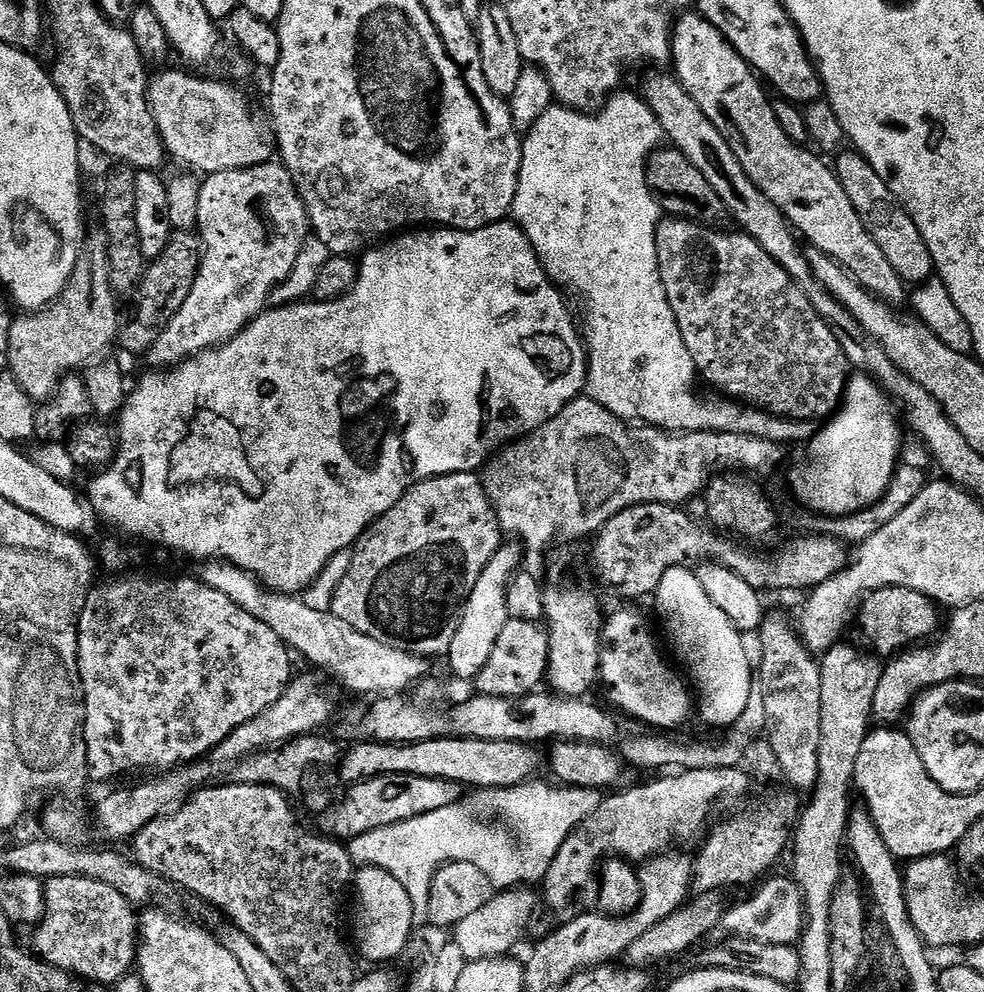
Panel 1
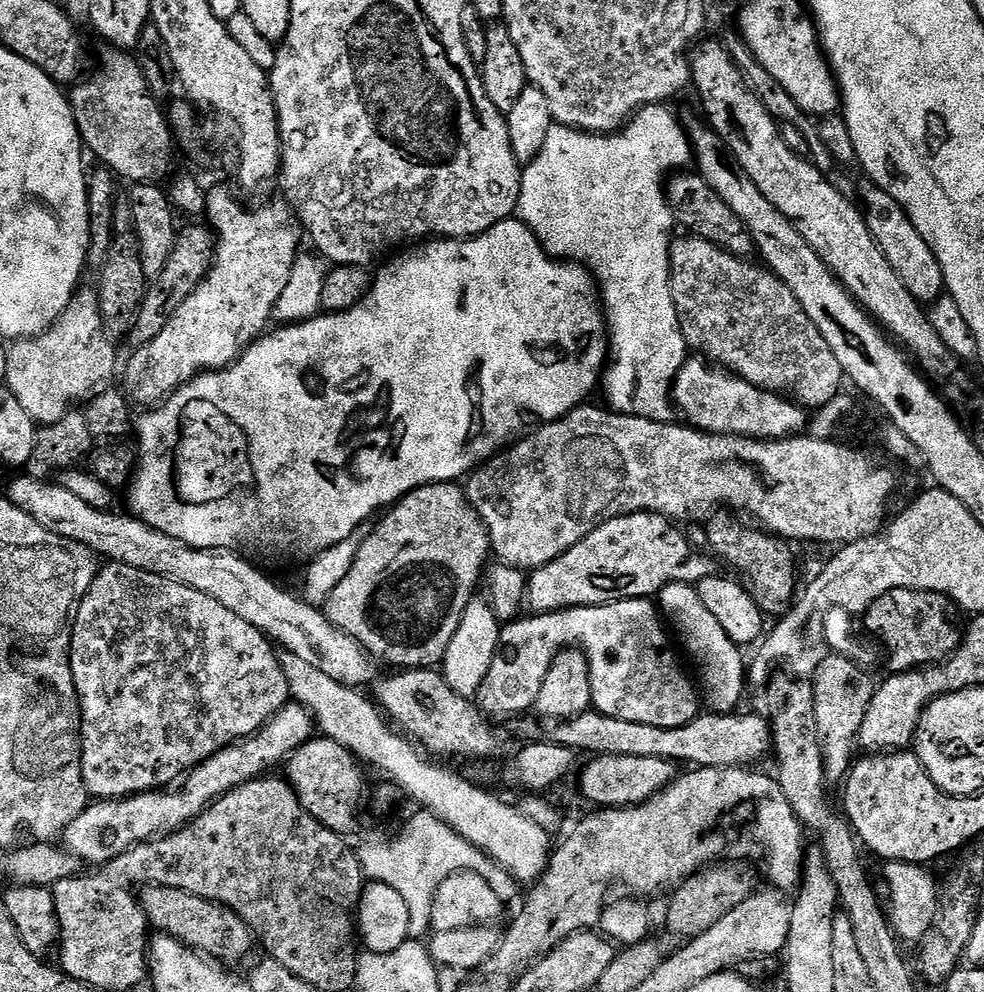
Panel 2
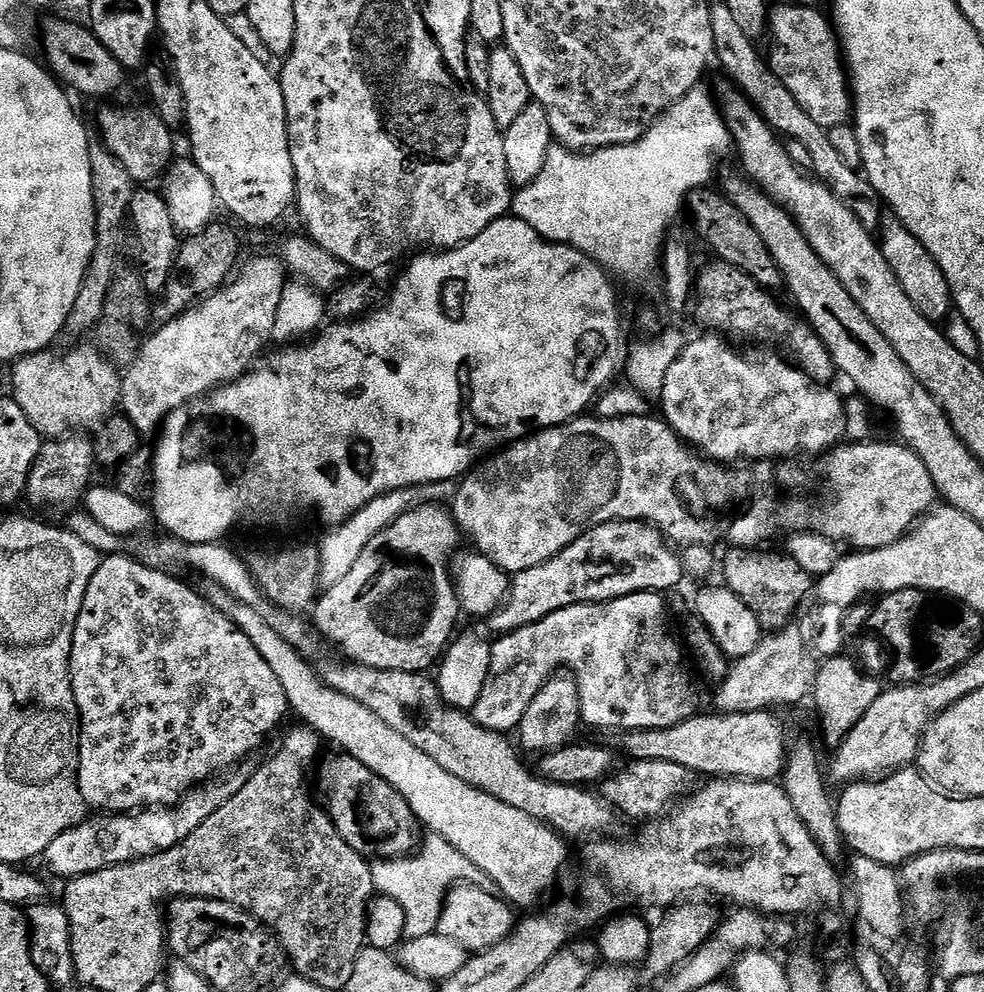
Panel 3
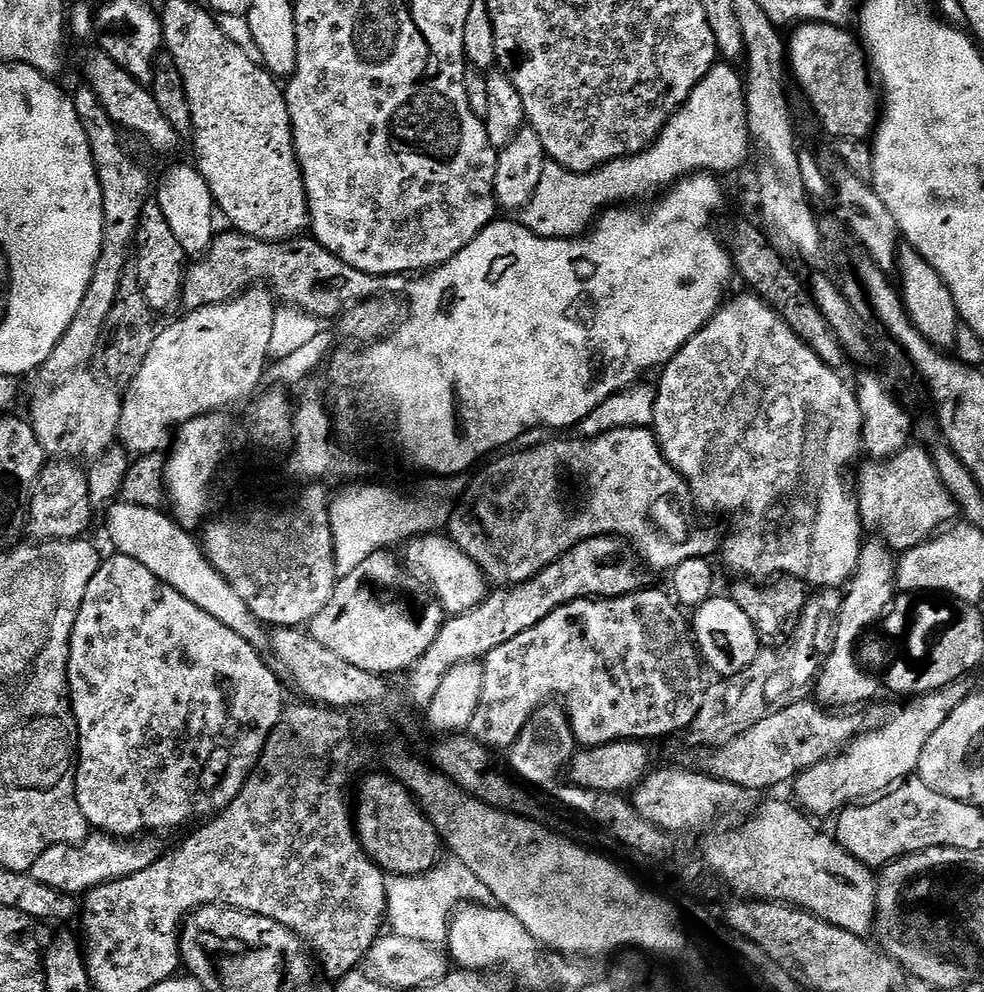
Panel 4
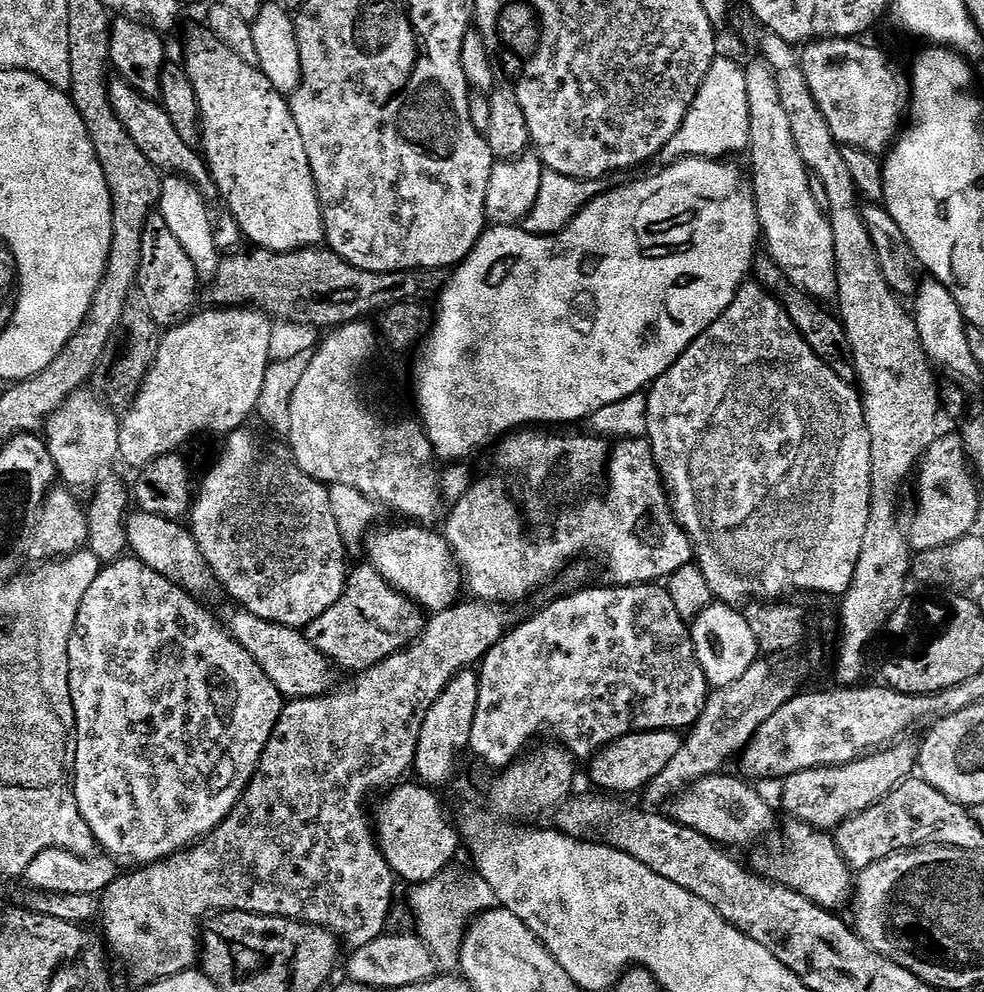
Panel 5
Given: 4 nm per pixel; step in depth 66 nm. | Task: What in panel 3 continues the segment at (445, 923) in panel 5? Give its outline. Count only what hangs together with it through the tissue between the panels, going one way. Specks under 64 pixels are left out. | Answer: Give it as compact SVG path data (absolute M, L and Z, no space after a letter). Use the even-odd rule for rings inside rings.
M433 835L423 841L419 850L407 856L394 860L377 859L372 864L372 877L379 895L388 896L398 902L398 906L402 906L405 914L404 935L410 940L426 938L436 932L444 900L453 888L465 882L475 888L488 888L490 884L488 876L478 866L474 866L466 854L454 850L446 838Z

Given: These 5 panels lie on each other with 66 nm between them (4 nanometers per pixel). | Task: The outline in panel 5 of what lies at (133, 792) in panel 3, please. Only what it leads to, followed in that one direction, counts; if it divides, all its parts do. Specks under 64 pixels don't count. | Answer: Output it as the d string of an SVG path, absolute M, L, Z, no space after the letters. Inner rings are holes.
M121 558L101 567L98 578L86 590L82 606L78 606L78 618L74 622L74 634L70 634L68 665L70 666L70 698L76 715L74 737L74 779L78 810L86 818L86 829L94 834L97 845L105 848L107 855L117 865L135 870L159 860L166 860L177 852L191 848L193 844L209 836L234 810L236 803L248 788L260 759L264 757L266 742L274 734L274 726L282 714L286 697L266 678L262 666L246 654L246 650L234 639L223 623L220 624L203 608L201 601L185 592L162 574L150 570L140 560Z

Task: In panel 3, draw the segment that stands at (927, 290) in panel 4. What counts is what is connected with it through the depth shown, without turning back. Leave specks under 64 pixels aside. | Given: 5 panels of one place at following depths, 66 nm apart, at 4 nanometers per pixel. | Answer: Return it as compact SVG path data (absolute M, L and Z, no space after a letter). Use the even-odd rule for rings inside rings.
M888 214L881 219L878 229L878 243L886 262L890 262L890 270L894 270L894 278L898 278L902 290L906 290L906 298L918 306L918 314L933 322L941 322L953 311L952 291L946 282L946 274L942 274L942 266L934 262L930 250L906 230L898 217Z

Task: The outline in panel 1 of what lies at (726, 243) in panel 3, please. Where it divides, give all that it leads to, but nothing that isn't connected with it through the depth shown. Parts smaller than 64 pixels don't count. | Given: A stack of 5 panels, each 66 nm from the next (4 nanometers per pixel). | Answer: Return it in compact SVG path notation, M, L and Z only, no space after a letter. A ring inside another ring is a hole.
M661 146L656 149L648 158L646 166L646 182L652 187L655 193L656 203L669 217L678 220L692 220L696 224L705 226L720 226L723 220L729 219L726 206L722 202L722 198L718 198L718 193L714 191L714 186L710 186L710 182L706 182L706 177L688 161L677 148L671 146Z

